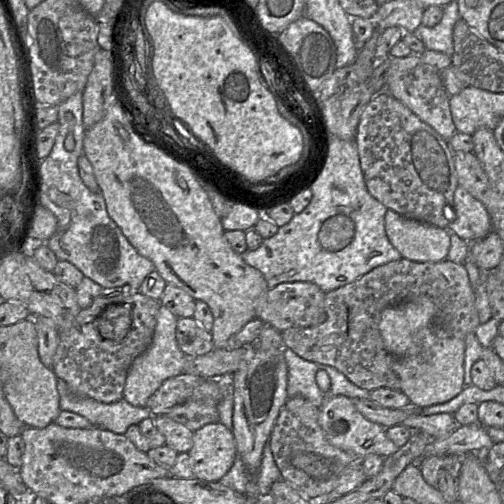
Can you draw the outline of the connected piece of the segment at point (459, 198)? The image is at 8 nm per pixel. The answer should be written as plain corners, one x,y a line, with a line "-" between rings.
460,185
455,190
451,208
455,219
449,223
447,230
462,240
473,243
492,231
491,219
484,205

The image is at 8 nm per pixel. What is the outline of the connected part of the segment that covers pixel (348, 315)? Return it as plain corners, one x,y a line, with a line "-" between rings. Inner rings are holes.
401,258
399,260
392,261
387,264
378,266
372,269
370,272
364,274
354,282
351,282
347,285
341,286
335,290
325,293
324,309
326,313
326,320
323,323
316,326
291,327
282,331
281,336
282,336
283,344
284,346
291,349
295,354
297,354
299,357
301,357
304,360
308,360
319,364
325,364
335,368
339,372
343,373
353,384
355,384
360,388
366,389
368,391
372,391
379,387
386,387
390,389
400,390
400,380
394,371
394,359
392,355
385,348
379,331
380,316
384,309
388,307
397,306
399,304
404,304
419,296
427,296
434,302
436,307
435,326
437,326
440,330
443,330
443,332
449,336
464,339
469,333
473,333
475,329
480,325
478,313
475,307
474,290
470,284
468,273
464,265
456,264
449,260
444,260
440,262
415,262
415,261
408,260
406,258

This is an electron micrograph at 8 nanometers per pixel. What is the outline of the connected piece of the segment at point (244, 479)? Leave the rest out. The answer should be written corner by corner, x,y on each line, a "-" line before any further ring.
268,442
264,446
262,461
256,475
250,475
238,455
230,470
219,480
224,486
245,495
246,497
262,497
268,500
271,487
281,478

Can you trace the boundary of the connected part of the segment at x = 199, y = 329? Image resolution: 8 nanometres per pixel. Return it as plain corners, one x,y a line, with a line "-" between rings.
193,317
178,318
176,341
186,356
201,356
213,350
211,332
205,330

